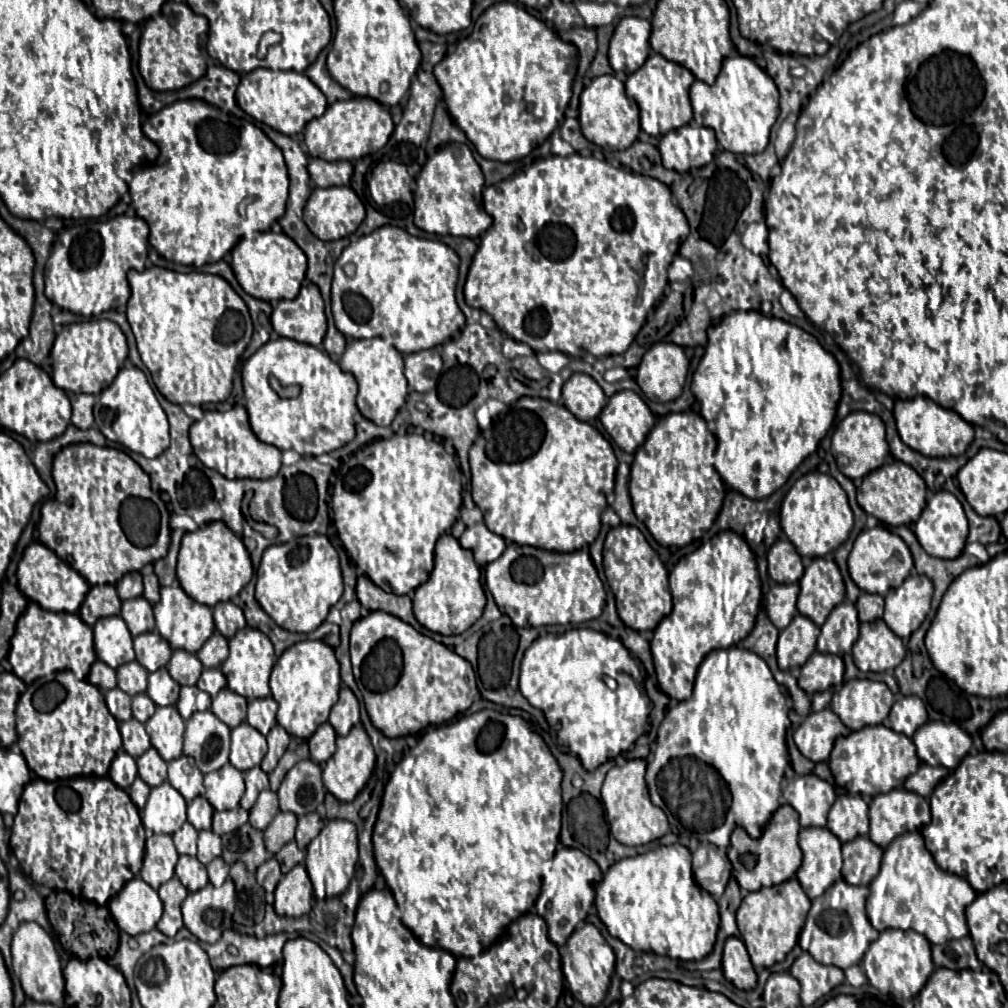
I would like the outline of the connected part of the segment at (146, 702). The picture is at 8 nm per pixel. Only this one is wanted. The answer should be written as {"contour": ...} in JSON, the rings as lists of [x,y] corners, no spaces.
{"contour":[[[147,694],[133,696],[133,718],[139,722],[147,722],[155,712],[155,704]]]}

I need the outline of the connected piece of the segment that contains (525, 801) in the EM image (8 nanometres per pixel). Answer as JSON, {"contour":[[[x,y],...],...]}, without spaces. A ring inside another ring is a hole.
{"contour":[[[481,710],[469,716],[455,718],[443,726],[429,728],[423,732],[419,738],[417,746],[409,750],[409,756],[401,759],[401,764],[389,775],[381,810],[375,822],[373,830],[373,852],[375,852],[375,862],[377,864],[377,879],[371,890],[391,890],[401,914],[403,914],[403,924],[415,932],[415,936],[429,948],[441,948],[451,952],[453,956],[477,956],[487,946],[495,942],[495,938],[521,914],[533,913],[541,916],[547,922],[549,928],[549,938],[557,944],[563,946],[571,932],[577,928],[579,922],[587,918],[587,912],[593,904],[595,898],[595,888],[593,882],[601,882],[603,874],[599,866],[583,852],[577,848],[565,848],[559,843],[561,830],[561,820],[563,802],[561,795],[562,771],[557,764],[557,760],[551,756],[547,744],[539,734],[529,730],[529,726],[519,718],[511,714],[501,714],[495,710]]]}

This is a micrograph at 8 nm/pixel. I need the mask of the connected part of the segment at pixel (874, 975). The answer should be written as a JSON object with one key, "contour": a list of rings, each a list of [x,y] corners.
{"contour":[[[885,930],[875,942],[869,944],[863,956],[863,968],[871,986],[883,994],[891,994],[897,1000],[911,1000],[925,986],[927,978],[935,970],[931,960],[931,944],[925,936],[913,930]]]}

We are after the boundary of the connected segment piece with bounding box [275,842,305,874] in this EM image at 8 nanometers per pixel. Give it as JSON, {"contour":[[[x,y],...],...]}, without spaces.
{"contour":[[[289,842],[289,844],[285,844],[285,846],[279,850],[279,854],[277,854],[275,858],[277,858],[277,860],[279,860],[279,864],[281,864],[281,872],[283,872],[283,874],[287,874],[293,866],[303,864],[305,854],[303,854],[303,850],[299,850],[299,848],[297,848],[297,844],[295,844],[295,842]]]}

